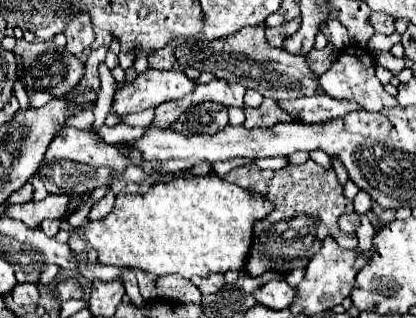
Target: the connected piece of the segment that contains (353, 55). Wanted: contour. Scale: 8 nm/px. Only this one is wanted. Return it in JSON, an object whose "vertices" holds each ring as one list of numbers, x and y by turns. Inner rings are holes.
{"vertices":[[346,47,346,49,338,51,338,57,332,63,332,67,320,77,320,85,322,85,326,95,330,95,334,99,356,101,364,109,370,109,370,111,384,109,384,107,396,107,398,105,396,97,386,93,382,83,376,79,374,65,376,65,376,61,374,61,374,57,366,49,362,49,362,47]]}

